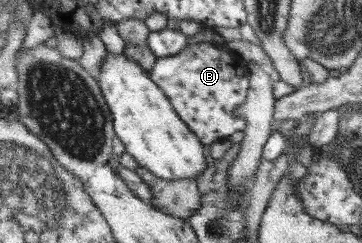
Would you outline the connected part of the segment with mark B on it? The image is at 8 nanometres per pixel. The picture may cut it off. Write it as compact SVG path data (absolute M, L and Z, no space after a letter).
M200 42L188 45L179 54L158 58L151 70L153 80L203 144L226 140L235 132L248 128L247 119L239 113L239 108L248 102L247 61L243 57L229 56L235 53Z

